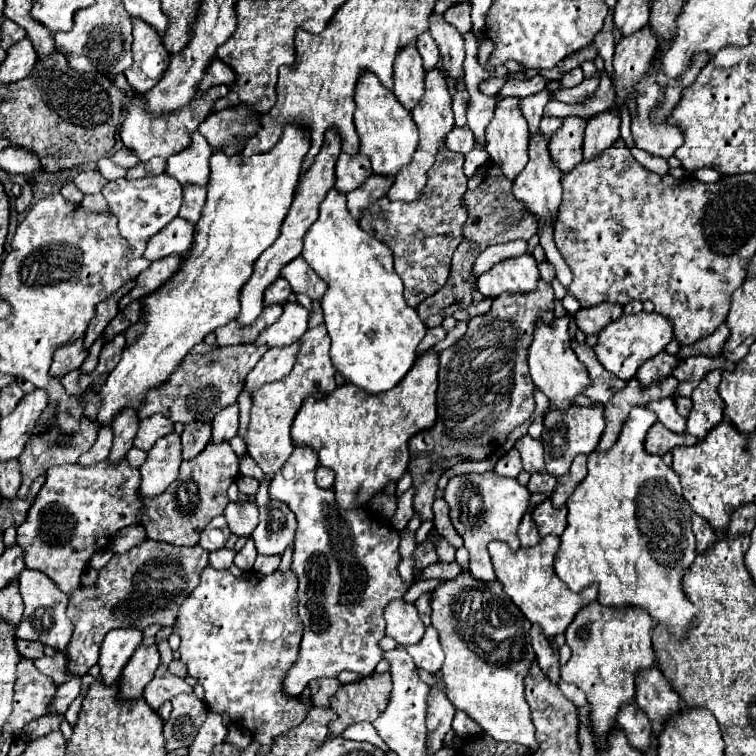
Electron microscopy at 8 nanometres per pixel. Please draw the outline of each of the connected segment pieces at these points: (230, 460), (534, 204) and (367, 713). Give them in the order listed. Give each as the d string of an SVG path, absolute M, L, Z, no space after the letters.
M225 442L225 444L207 444L207 448L199 456L195 456L189 462L183 462L181 470L179 470L179 478L161 496L155 496L153 500L141 498L145 502L145 514L143 514L141 524L147 530L147 538L169 542L169 544L175 544L175 546L197 546L199 544L199 534L205 530L205 526L215 516L223 514L225 506L229 504L225 492L231 486L231 482L235 482L235 478L239 476L239 460L241 458Z
M535 134L529 140L529 162L513 182L513 196L525 204L527 212L537 218L537 234L541 236L541 230L547 224L553 224L557 220L557 212L561 206L561 196L563 196L563 186L561 186L561 170L549 160L549 150L547 150L547 140L541 134Z
M389 672L385 674L373 674L373 676L367 676L365 680L361 682L355 682L355 684L343 684L335 694L333 694L333 700L331 700L331 710L337 714L337 720L333 720L329 724L331 728L331 734L333 736L341 736L345 732L347 726L355 724L355 722L375 722L387 708L389 704L389 696L391 696L391 676Z

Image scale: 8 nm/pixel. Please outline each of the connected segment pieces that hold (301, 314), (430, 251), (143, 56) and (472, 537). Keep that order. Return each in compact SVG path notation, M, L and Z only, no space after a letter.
M297 302L285 304L281 318L269 328L265 328L265 332L261 332L255 346L285 348L295 344L307 330L307 318L309 318L309 312L301 304Z
M441 148L435 166L429 170L429 180L421 200L415 202L389 202L377 200L369 212L363 212L359 226L381 240L393 250L395 272L405 284L405 300L409 306L417 306L427 296L435 294L449 276L451 256L461 242L461 226L465 222L465 208L461 196L467 188L467 176L463 174L463 156Z
M141 20L133 22L133 66L125 70L125 78L131 88L139 94L149 92L163 76L169 66L169 52L165 52L161 40L157 40L157 32Z
M493 470L485 474L463 474L449 480L445 488L447 504L451 506L451 522L469 550L469 570L473 578L491 582L495 580L495 572L491 568L491 558L487 552L487 544L493 540L507 542L513 550L519 550L517 528L529 510L529 490L521 486L517 480L505 480L497 476Z

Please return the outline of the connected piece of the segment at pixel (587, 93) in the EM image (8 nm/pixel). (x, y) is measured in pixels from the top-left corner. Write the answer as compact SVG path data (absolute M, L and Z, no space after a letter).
M599 74L593 80L583 80L581 84L577 84L575 88L567 88L567 90L550 91L549 96L553 100L567 102L567 104L583 104L587 98L591 98L595 94L599 86Z

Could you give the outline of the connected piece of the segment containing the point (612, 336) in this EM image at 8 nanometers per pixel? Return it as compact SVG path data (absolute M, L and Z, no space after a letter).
M639 312L631 316L621 316L613 324L605 326L599 332L595 354L597 354L597 360L605 366L605 370L609 370L617 378L631 380L635 376L635 370L649 358L663 352L671 340L673 340L671 318L659 312Z

